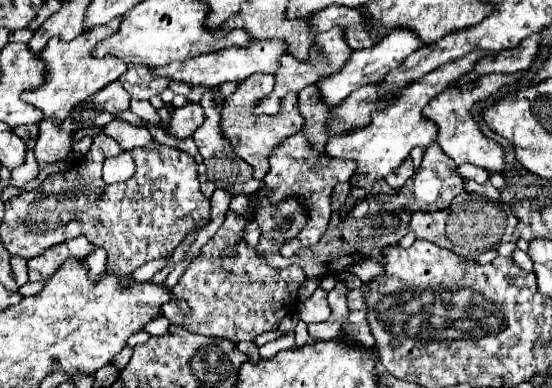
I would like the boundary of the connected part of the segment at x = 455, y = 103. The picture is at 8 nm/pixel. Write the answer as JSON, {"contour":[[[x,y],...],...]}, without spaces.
{"contour":[[[524,71],[517,72],[517,74],[489,74],[489,76],[483,76],[479,78],[477,86],[471,88],[471,90],[463,90],[463,88],[447,88],[445,92],[441,92],[439,96],[435,96],[429,106],[425,106],[425,112],[423,116],[427,120],[433,120],[437,124],[437,144],[441,146],[441,150],[457,164],[465,164],[465,162],[471,162],[471,164],[477,164],[485,170],[497,170],[501,172],[503,170],[503,150],[497,142],[493,142],[491,138],[485,138],[485,134],[479,130],[477,126],[477,120],[473,118],[471,114],[471,106],[485,100],[487,96],[495,94],[499,88],[503,86],[513,86],[513,82],[520,80]]]}

